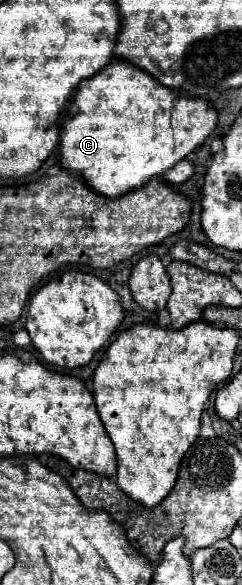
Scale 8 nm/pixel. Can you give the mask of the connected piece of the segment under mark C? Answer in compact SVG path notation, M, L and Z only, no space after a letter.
M114 59L100 73L82 81L60 129L60 161L72 173L80 173L84 181L106 197L120 197L130 189L142 187L150 177L160 177L178 161L198 149L218 125L218 111L200 97L182 97L174 89L166 89L144 69L126 59Z

